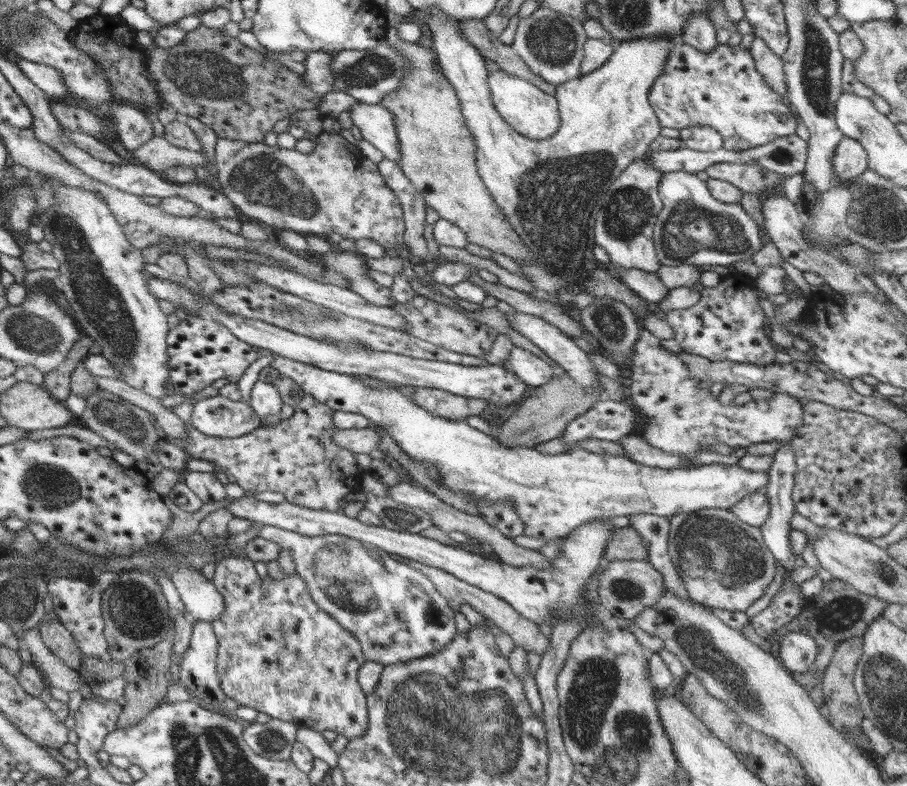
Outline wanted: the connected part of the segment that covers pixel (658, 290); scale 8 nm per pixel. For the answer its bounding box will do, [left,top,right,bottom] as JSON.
[616,269,668,304]

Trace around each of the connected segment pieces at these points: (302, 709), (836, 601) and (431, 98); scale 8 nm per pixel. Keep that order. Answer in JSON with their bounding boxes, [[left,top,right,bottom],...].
[[210,554,368,742],[778,577,887,708],[381,26,533,265]]

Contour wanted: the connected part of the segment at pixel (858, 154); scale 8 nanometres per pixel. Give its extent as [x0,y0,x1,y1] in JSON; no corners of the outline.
[833,136,867,182]

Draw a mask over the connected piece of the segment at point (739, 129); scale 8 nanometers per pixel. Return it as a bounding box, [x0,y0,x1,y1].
[648,42,796,152]

